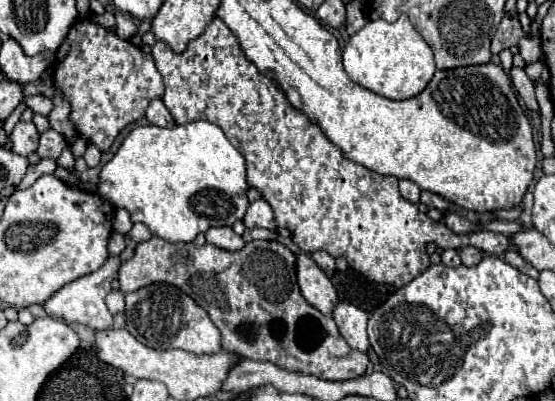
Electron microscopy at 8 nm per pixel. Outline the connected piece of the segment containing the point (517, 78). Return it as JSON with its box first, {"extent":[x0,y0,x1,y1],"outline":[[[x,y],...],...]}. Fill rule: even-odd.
{"extent":[511,67,539,109],"outline":[[[513,67],[511,69],[511,81],[513,81],[513,85],[515,85],[515,89],[519,91],[519,95],[523,97],[523,101],[527,103],[527,107],[529,109],[539,109],[537,107],[537,99],[535,99],[535,89],[533,89],[533,81],[525,75],[525,71],[523,69],[519,69],[519,67]]]}

